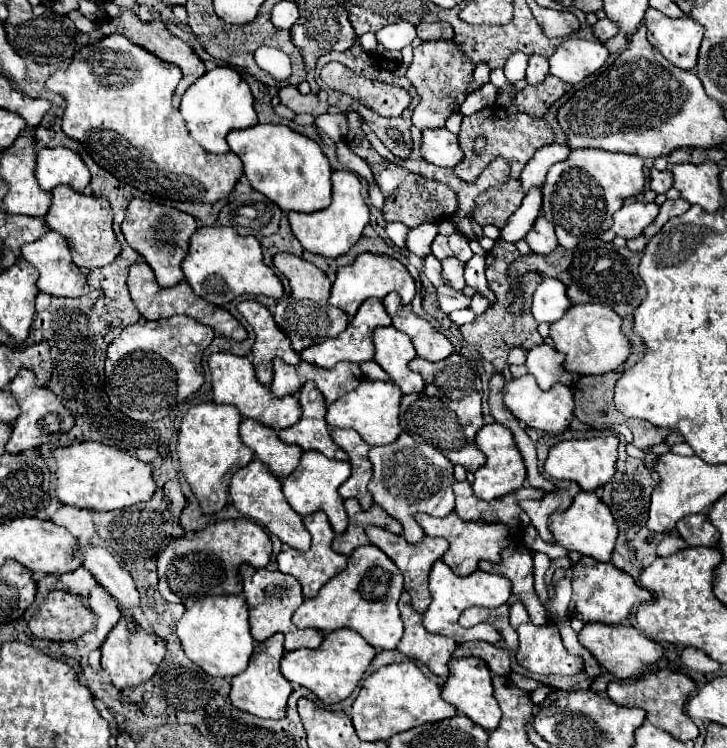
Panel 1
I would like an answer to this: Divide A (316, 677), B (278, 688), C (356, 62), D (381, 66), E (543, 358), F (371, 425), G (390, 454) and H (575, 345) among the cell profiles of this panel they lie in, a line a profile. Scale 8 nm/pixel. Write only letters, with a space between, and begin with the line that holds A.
A
B
C D
E
F
G
H

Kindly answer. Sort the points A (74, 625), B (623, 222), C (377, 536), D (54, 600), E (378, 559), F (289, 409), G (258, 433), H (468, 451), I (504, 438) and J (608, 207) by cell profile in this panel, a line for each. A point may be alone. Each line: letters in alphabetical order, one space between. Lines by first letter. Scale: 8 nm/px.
A D
B
C
E
F
G
H
I
J

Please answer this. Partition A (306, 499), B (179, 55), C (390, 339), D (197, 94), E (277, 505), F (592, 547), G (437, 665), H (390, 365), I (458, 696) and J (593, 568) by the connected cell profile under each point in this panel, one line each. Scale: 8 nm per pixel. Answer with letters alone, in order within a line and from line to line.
A
B
C H
D
E
F
G
I
J

